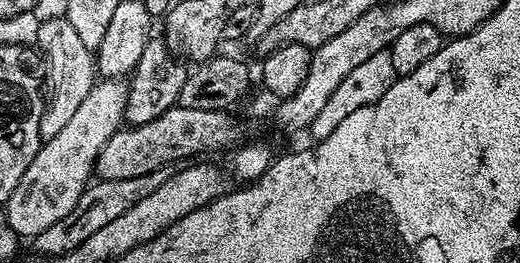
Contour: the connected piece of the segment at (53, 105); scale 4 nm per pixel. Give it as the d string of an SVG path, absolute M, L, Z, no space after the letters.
M66 19L44 21L39 26L37 47L46 51L46 68L50 71L50 96L45 101L40 118L40 134L43 141L56 138L61 128L76 114L80 102L88 98L88 90L96 82L96 56L76 35L72 22Z

